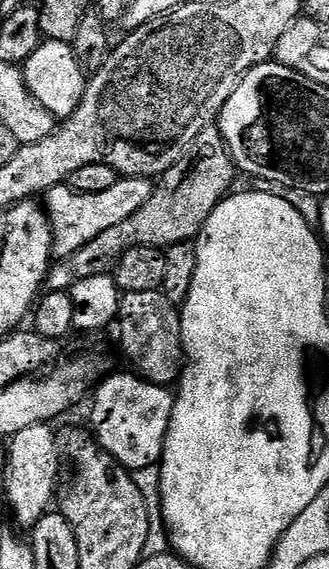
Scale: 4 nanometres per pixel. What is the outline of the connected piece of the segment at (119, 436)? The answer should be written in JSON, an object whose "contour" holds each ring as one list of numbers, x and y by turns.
{"contour":[[139,375,112,376,97,383,92,400,90,431,102,450,133,473,146,466,157,466,164,459,166,434,176,405,176,397,163,384,149,384]]}

